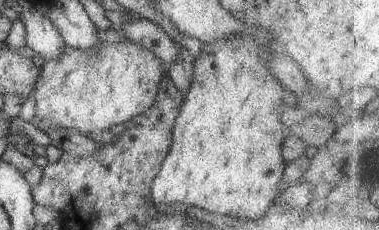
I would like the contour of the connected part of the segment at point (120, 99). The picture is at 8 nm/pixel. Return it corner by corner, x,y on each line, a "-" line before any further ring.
124,39
115,43
100,41
88,51
66,45
59,57
48,59
40,69
34,88
36,113
32,122
44,132
61,126
88,136
89,132
108,130
146,112
156,100
168,65
144,45

